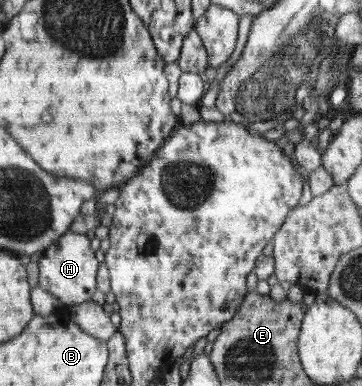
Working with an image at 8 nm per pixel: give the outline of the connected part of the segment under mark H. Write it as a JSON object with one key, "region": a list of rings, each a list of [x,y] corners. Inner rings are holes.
{"region":[[[67,231],[57,243],[41,253],[38,266],[38,286],[54,295],[63,305],[70,306],[91,301],[95,293],[95,277],[98,277],[99,263],[95,259],[95,253],[89,245],[89,237],[86,233],[77,235]]]}

